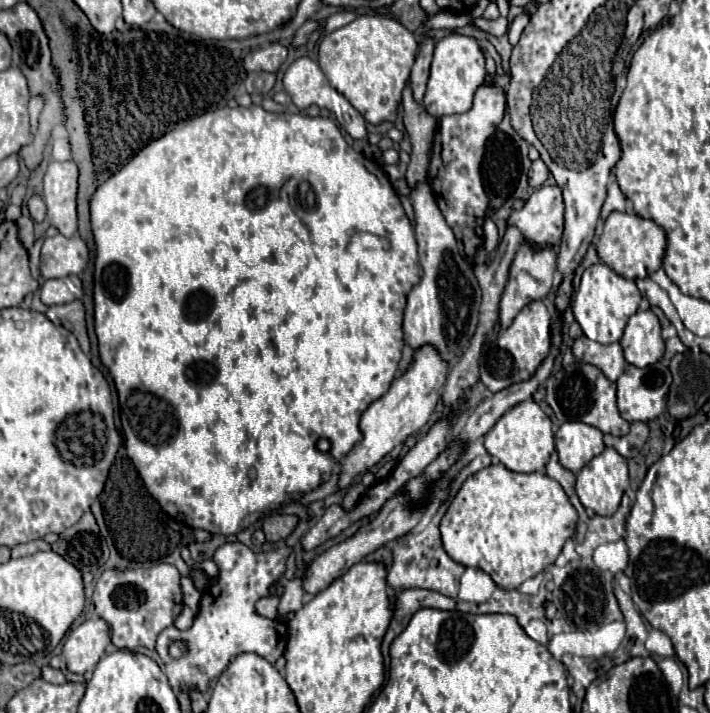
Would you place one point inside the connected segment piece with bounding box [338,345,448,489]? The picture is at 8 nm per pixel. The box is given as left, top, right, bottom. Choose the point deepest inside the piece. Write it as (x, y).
(405, 408)

